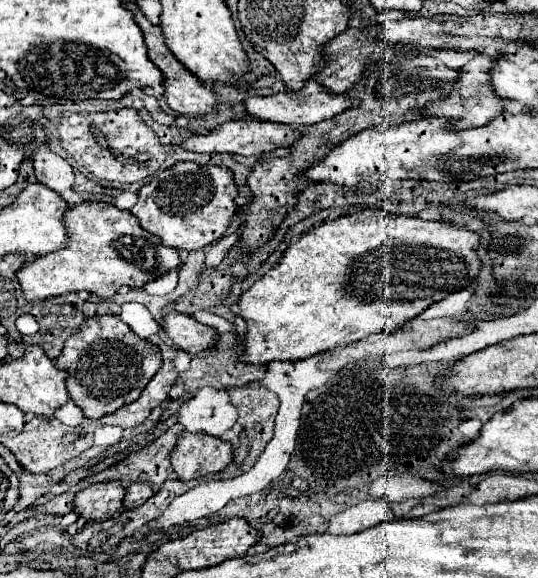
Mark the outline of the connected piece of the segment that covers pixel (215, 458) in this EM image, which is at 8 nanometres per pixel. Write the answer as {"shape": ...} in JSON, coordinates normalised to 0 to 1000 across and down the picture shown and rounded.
{"shape":[[[340,746],[325,777],[318,780],[318,804],[333,829],[351,832],[385,818],[403,818],[433,794],[426,763],[392,756],[385,749]]]}

